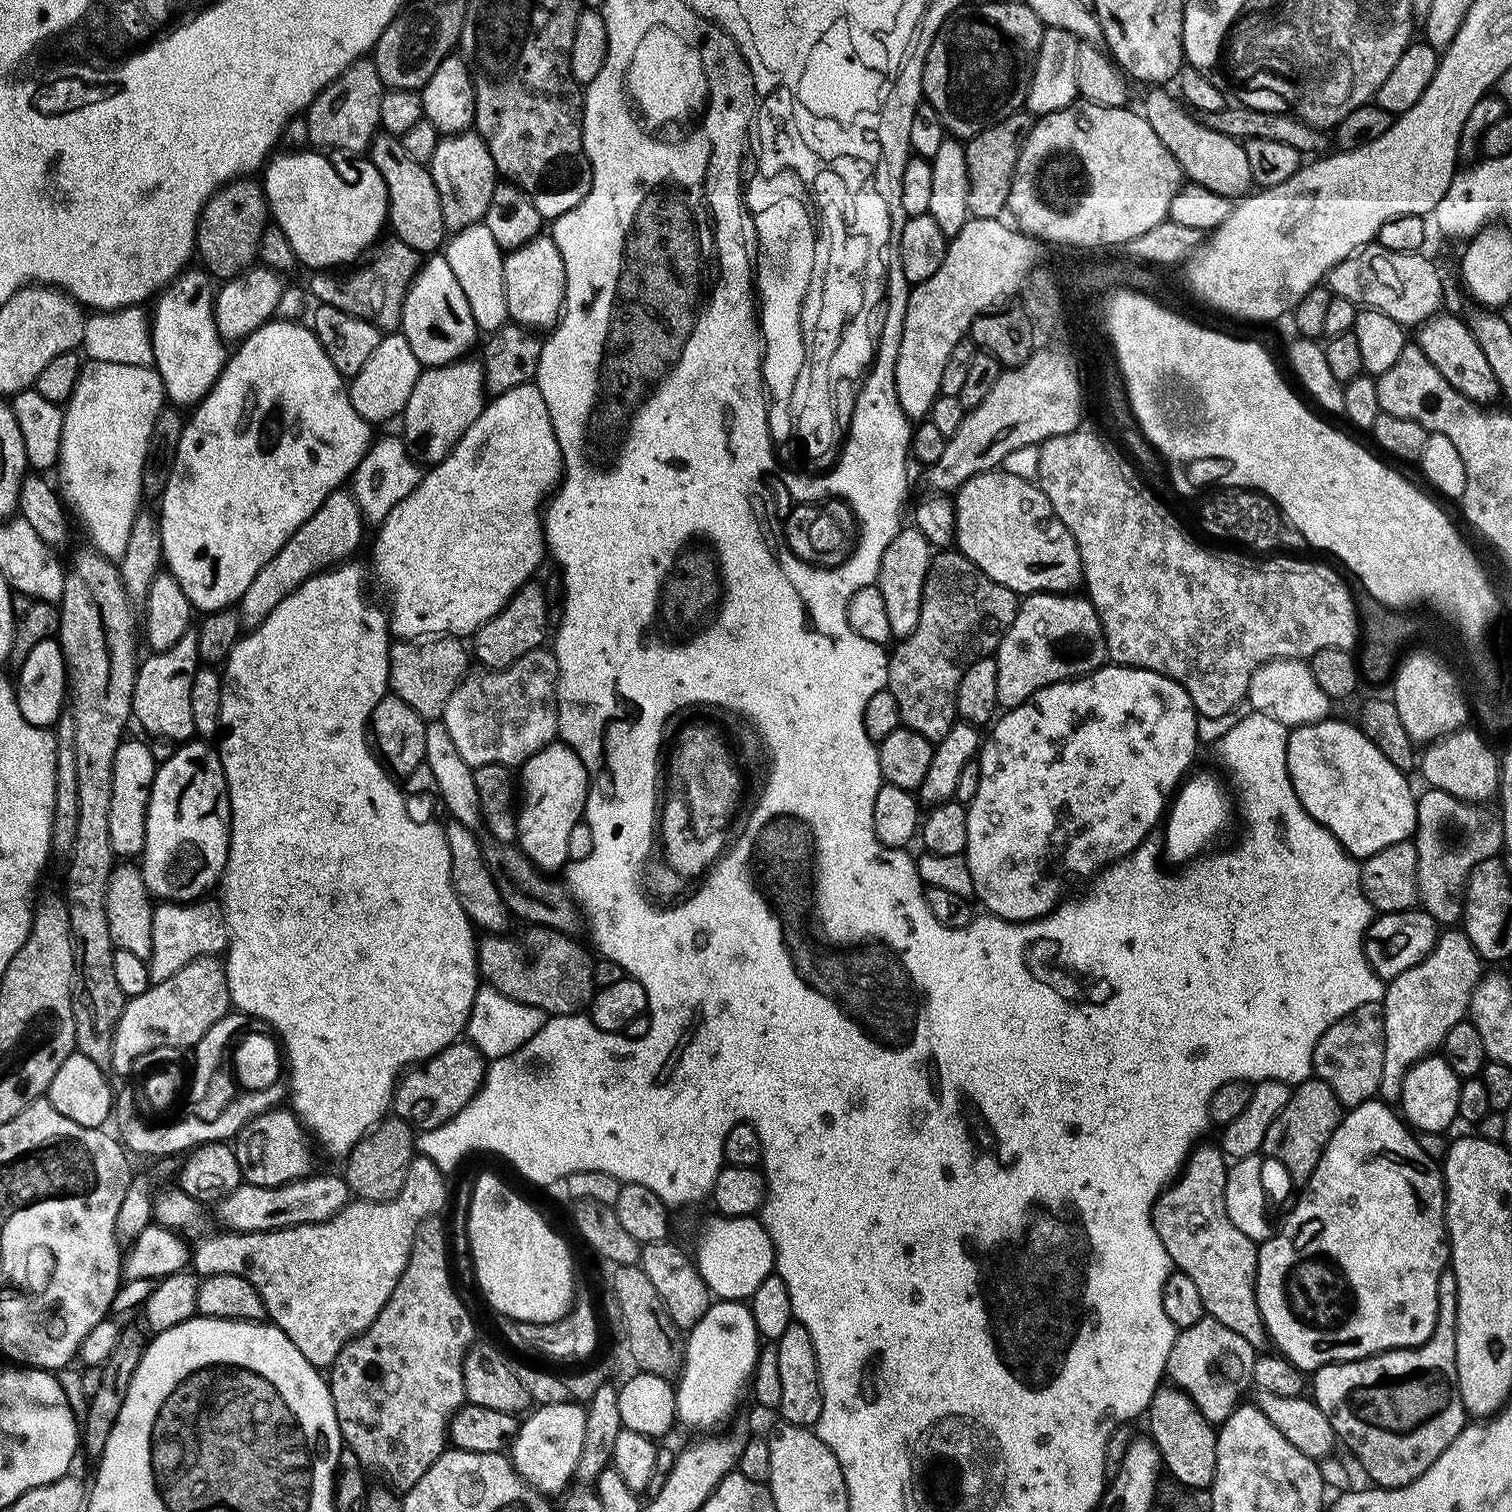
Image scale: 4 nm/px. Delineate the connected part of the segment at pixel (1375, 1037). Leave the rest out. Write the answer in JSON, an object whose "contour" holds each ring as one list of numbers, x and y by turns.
{"contour":[[1383,1003,1367,1004,1358,1006,1358,1010,1350,1010,1350,1014,1338,1018,1338,1022,1334,1022,1334,1026,1330,1026,1326,1030,1326,1034,1322,1034,1322,1038,1318,1038,1318,1046,1314,1046,1312,1055,1312,1070,1315,1079,1326,1082,1326,1086,1330,1086,1330,1090,1334,1090,1338,1102,1344,1105,1345,1109,1349,1109,1357,1108,1362,1102,1373,1099,1379,1093,1376,1091,1379,1090,1380,1083,1383,1082,1384,1075,1386,1075,1385,1062,1384,1005]]}

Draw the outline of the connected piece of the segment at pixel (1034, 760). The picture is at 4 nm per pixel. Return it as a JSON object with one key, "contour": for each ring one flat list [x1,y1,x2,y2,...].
{"contour":[[1105,666,1099,668,1097,672,1092,672,1088,676,1080,676,1077,680,1063,680,1057,684,1051,684,1045,688,1039,688,1029,700,1019,704,1017,708,1009,708,991,725,989,736,983,737,978,759,980,761,980,777,978,778,978,790,974,794,972,801,967,804,966,818,966,834,968,835,968,845,966,849,966,859,968,868,972,871,974,878,974,890,976,891,975,899,981,900,985,904,987,911,993,916,1000,916,1003,920,1038,920,1041,916,1048,915,1055,909,1056,905,1065,899,1067,890,1071,884,1080,884,1083,880,1091,881,1097,874,1103,872,1109,864,1116,863,1117,860,1125,859,1137,851,1136,848,1152,831,1157,831,1158,825,1166,816,1166,800,1164,804,1164,796,1171,797,1173,793,1179,789,1182,781,1189,775,1188,767,1192,764,1192,759,1196,756,1196,720,1198,721,1198,713,1196,707,1192,704,1190,694,1186,694,1186,690,1182,690,1182,686,1178,686,1178,682,1174,682,1170,678,1166,678,1157,672,1151,672,1145,668,1129,668,1127,666]]}

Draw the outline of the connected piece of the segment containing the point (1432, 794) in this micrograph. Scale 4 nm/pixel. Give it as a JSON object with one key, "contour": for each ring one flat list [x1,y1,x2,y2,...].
{"contour":[[1428,788,1419,793,1416,801,1416,830,1414,843,1418,850,1418,876,1420,878,1420,899,1423,911,1429,912,1437,925,1452,926,1464,915,1464,894,1468,880,1480,864,1495,860,1501,855,1504,846,1504,826,1495,811,1488,806,1469,804,1437,788]]}

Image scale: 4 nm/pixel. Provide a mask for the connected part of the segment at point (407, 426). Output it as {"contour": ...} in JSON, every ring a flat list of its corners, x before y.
{"contour":[[461,358,455,364,443,364,437,368,425,367,410,392,402,413,403,439,417,457,420,455,425,460,425,465,439,464,482,414,486,403,484,370,477,361,475,364,468,359]]}

